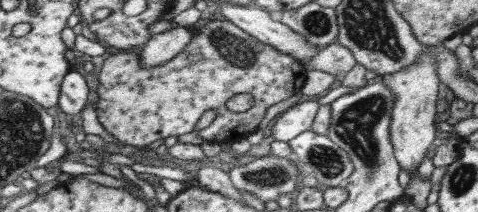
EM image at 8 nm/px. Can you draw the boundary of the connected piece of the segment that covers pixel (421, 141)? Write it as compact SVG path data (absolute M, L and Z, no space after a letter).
M422 52L414 64L400 68L397 73L383 75L379 83L383 83L394 95L394 106L390 110L388 126L394 158L398 161L400 169L409 173L414 172L422 164L422 158L426 153L431 151L431 143L436 137L434 115L436 115L436 104L439 103L438 100L443 91L437 75L436 60L432 54Z

